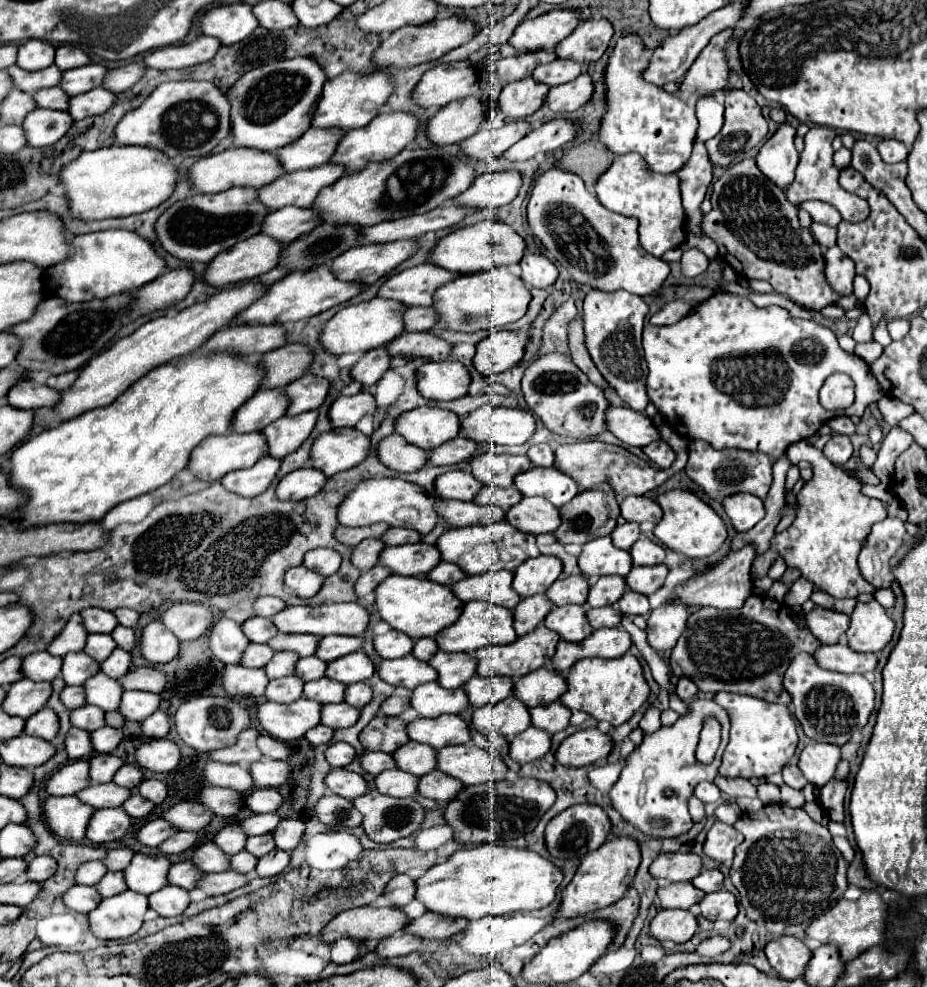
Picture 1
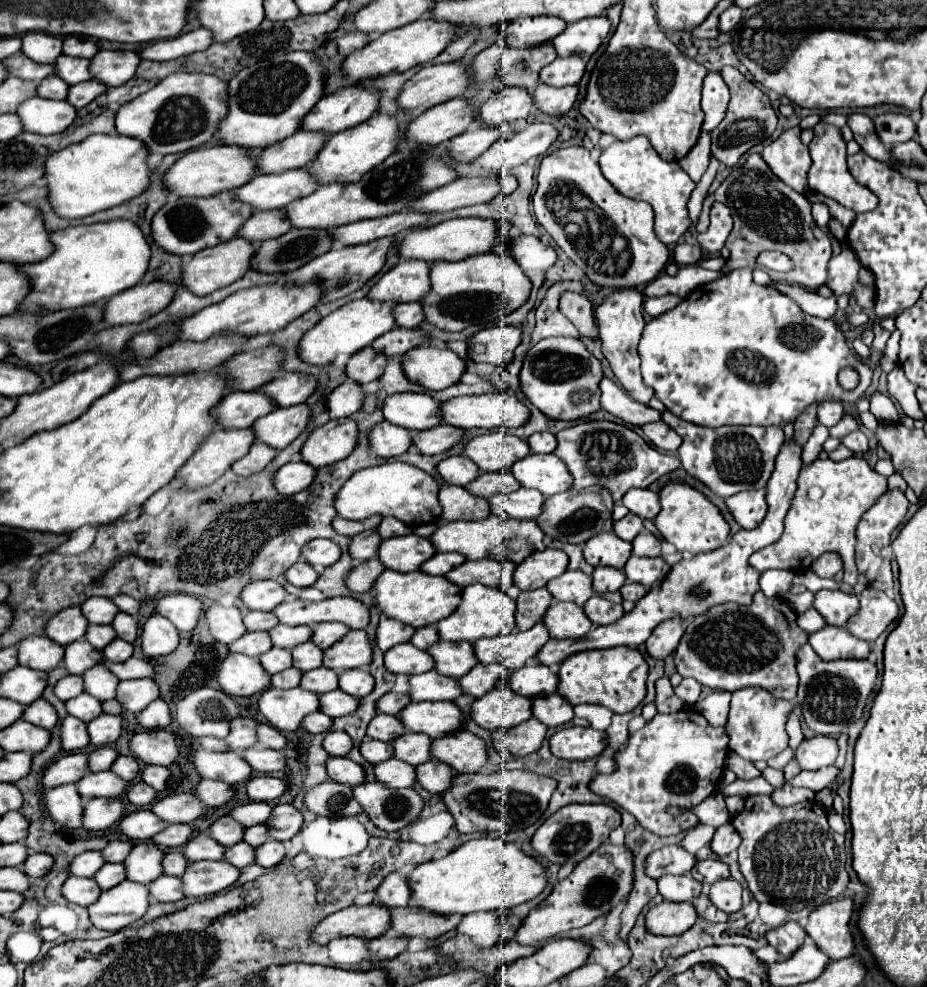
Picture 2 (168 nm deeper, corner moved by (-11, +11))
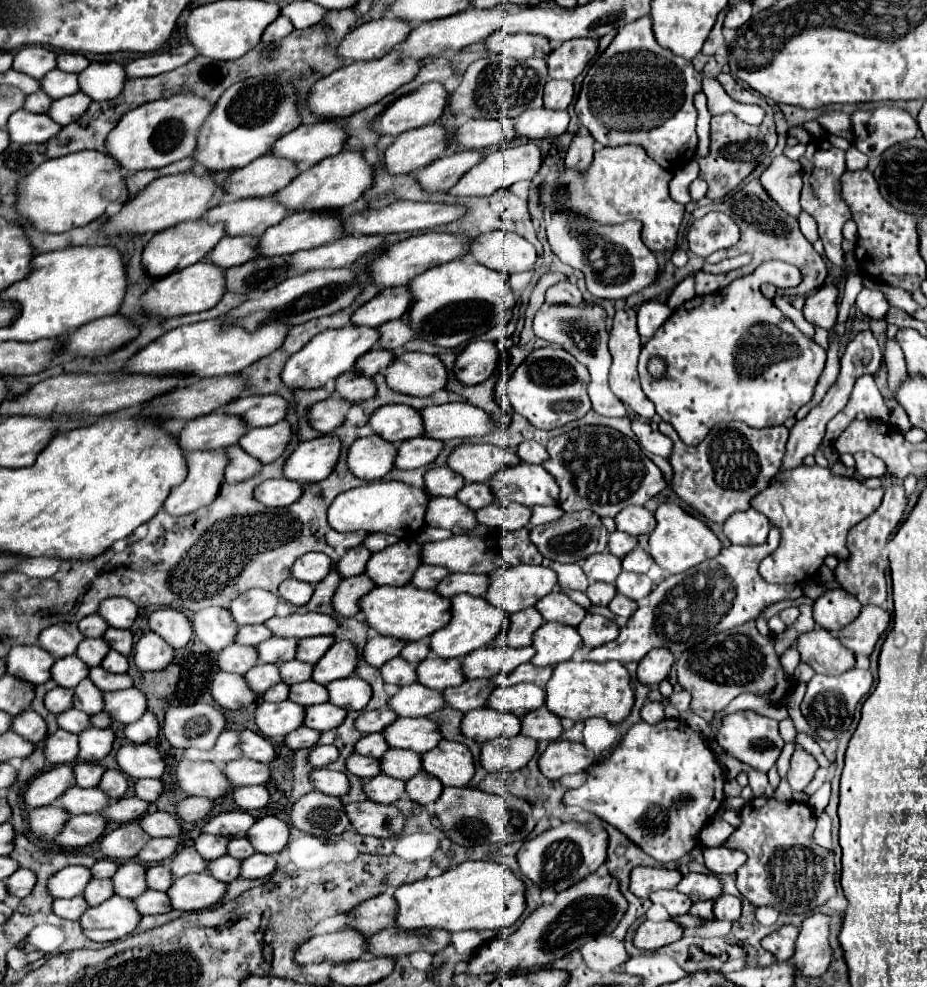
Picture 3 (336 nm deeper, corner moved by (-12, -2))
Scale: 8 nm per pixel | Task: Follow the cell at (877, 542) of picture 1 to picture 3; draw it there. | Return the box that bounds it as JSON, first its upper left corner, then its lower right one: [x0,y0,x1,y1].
[833,485,907,605]

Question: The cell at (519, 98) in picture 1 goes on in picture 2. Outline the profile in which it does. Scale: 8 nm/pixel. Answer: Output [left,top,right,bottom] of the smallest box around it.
[480,86,532,126]

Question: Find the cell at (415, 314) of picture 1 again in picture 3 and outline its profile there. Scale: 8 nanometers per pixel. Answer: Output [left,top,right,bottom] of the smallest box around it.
[377,319,413,351]

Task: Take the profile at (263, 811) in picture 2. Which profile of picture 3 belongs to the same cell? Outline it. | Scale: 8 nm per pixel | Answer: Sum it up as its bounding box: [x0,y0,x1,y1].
[201,811,255,839]

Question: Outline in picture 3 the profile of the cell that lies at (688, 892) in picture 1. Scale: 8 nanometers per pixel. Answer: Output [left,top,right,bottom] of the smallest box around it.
[649,889,691,917]

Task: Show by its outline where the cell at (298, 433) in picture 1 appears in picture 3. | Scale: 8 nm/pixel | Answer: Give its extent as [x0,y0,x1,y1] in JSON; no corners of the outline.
[237,421,291,463]

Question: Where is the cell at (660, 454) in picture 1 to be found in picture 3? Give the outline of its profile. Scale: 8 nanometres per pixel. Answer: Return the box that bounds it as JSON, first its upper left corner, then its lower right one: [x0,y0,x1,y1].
[631,419,671,457]

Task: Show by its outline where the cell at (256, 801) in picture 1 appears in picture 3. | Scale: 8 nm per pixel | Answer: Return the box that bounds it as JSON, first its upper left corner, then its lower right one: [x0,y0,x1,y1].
[233,785,269,811]

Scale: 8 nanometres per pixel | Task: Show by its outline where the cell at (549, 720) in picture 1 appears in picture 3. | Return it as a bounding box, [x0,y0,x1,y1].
[521,707,563,741]

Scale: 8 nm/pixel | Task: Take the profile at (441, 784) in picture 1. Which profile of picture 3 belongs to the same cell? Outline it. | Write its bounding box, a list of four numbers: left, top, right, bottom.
[405,771,443,805]

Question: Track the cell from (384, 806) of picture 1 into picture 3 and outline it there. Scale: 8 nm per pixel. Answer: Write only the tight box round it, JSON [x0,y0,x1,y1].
[345,801,405,837]

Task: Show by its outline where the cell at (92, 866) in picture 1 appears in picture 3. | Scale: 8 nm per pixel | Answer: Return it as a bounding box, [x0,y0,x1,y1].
[47,865,91,899]

